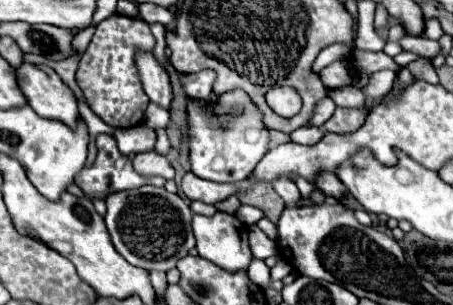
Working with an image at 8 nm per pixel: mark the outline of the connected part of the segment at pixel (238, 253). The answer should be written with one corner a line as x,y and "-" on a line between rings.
217,212
213,216
195,214
193,232
195,232
195,240
197,240
197,252
201,258
221,266
223,270
231,270
231,272
249,268
249,264
253,260
248,242
249,228
234,214
227,214
227,212

